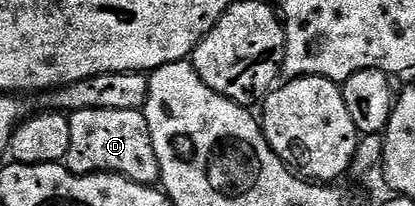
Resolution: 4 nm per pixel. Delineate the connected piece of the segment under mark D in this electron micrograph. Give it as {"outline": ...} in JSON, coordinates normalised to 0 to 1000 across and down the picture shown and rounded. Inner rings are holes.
{"outline":[[[193,529],[166,563],[173,665],[164,684],[164,743],[154,801],[176,850],[234,850],[263,840],[294,850],[330,888],[371,898],[388,874],[386,782],[376,782],[376,723],[366,704],[366,646],[342,539],[318,529]]]}

